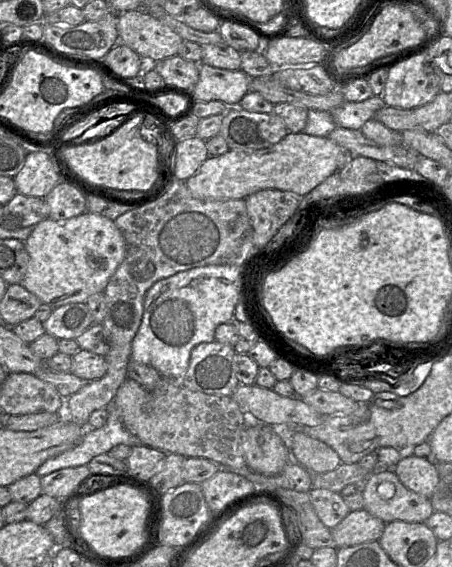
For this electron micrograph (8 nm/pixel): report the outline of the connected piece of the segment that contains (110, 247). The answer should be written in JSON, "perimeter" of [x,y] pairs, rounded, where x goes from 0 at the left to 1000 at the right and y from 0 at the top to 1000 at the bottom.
{"perimeter":[[[199,374],[139,388],[102,384],[75,399],[53,430],[64,450],[64,464],[46,501],[115,545],[153,534],[190,534],[199,520],[230,515],[241,492],[272,460],[279,446],[274,418],[254,392],[232,381]]]}

